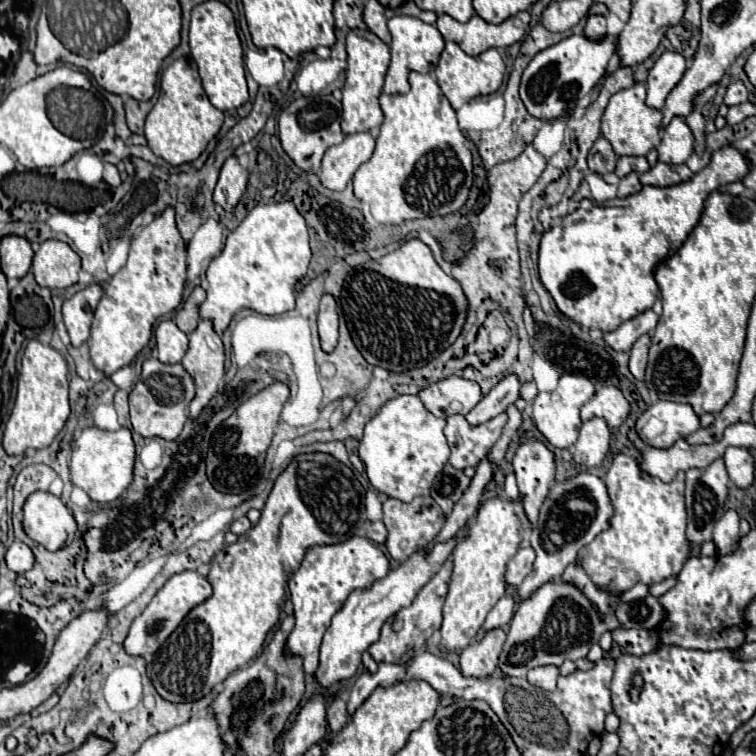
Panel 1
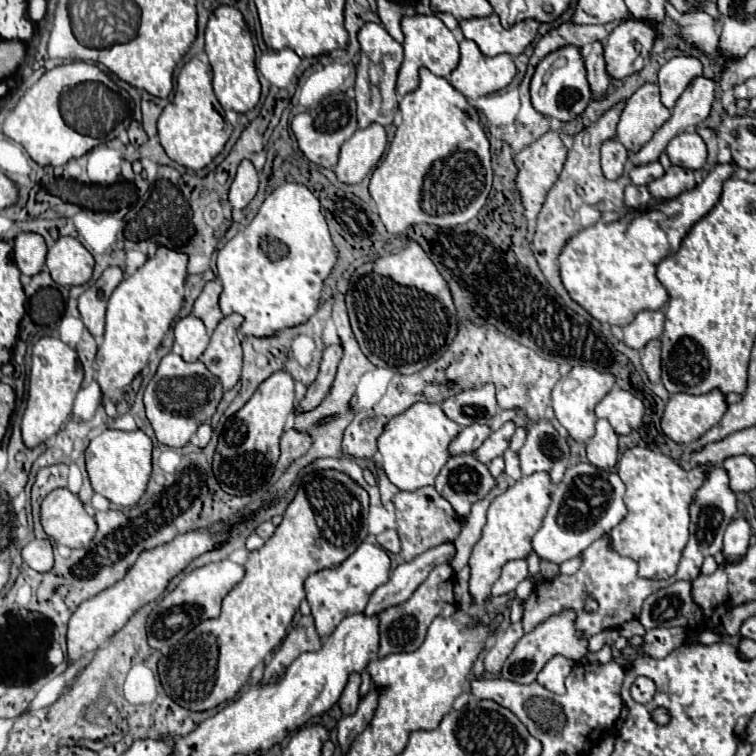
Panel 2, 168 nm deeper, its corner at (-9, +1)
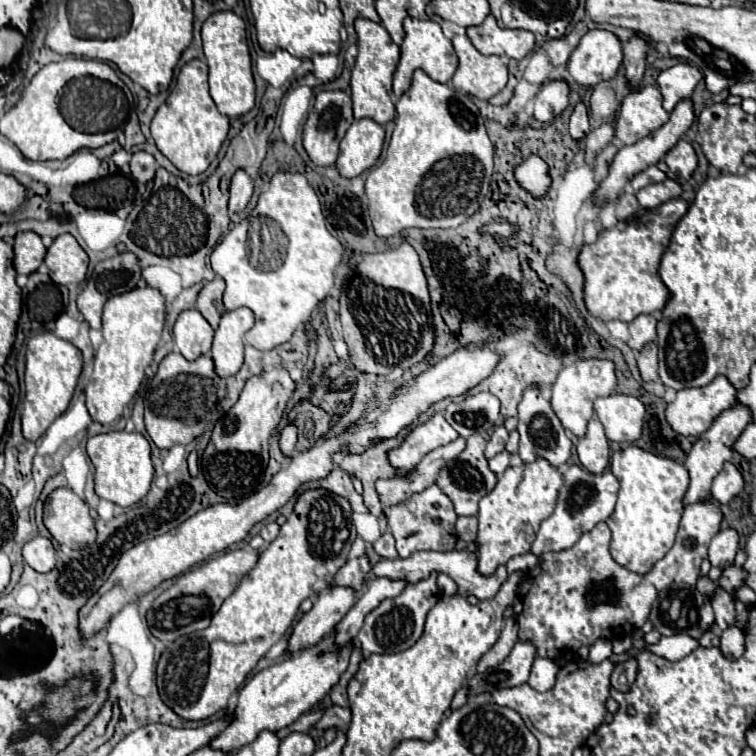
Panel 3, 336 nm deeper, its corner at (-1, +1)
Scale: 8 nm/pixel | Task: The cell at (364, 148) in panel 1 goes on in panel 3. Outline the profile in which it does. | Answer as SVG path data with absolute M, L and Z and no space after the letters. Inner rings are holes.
M370 118L352 122L346 136L340 142L340 154L336 168L344 178L356 178L372 168L382 152L384 128Z

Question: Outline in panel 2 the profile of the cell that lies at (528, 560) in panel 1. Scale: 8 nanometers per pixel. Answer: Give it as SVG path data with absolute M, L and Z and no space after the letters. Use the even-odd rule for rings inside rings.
M526 560L506 562L504 568L502 568L502 576L492 586L492 596L502 596L502 594L508 594L508 592L516 590L516 586L524 578L528 578L528 564L526 564Z

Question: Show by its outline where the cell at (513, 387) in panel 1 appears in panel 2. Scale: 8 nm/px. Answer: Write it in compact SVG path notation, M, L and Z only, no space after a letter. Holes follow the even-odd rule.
M466 426L462 428L462 432L454 438L454 442L448 446L448 454L456 456L456 454L472 454L474 450L480 448L480 444L490 436L490 428L488 426Z

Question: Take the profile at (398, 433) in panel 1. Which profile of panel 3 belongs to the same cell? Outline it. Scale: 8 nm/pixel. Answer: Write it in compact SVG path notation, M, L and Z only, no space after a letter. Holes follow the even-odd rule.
M436 412L428 422L414 426L408 436L404 436L398 448L390 448L386 452L390 466L396 470L396 476L414 474L418 462L434 448L448 444L458 438L458 432L444 420L440 412Z

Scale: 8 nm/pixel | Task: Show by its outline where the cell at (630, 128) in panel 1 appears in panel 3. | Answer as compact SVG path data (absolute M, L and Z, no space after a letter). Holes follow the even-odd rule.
M640 86L630 92L616 118L616 138L622 144L634 144L648 136L668 120L668 112L662 108L662 94L658 86Z

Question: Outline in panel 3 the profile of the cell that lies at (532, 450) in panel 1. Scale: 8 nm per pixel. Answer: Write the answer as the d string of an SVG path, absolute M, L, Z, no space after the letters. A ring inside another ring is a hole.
M532 386L524 390L522 402L518 404L518 432L520 432L520 450L518 456L524 464L534 462L536 458L546 458L554 468L560 468L568 458L572 450L572 442L566 436L560 420L550 408L550 402L542 396L540 388Z

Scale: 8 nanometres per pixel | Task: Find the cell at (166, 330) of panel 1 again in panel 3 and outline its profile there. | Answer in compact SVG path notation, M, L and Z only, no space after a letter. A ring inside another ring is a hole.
M184 310L176 318L172 334L180 354L186 360L196 360L198 356L210 352L214 330L198 310Z

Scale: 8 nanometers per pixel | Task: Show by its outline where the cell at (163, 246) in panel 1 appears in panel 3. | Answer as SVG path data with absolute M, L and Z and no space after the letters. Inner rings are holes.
M144 284L126 294L106 300L102 314L104 340L94 356L92 384L86 386L86 406L90 416L100 424L112 424L120 418L124 406L134 398L144 380L144 368L152 362L152 354L166 322L166 302L160 290Z

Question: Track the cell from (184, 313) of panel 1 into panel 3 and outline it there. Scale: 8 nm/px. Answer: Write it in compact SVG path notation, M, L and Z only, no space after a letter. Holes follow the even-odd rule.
M214 278L212 282L204 284L204 288L198 294L196 300L196 310L210 322L210 326L218 326L220 316L224 314L224 306L222 306L222 292L224 292L224 280L222 278Z

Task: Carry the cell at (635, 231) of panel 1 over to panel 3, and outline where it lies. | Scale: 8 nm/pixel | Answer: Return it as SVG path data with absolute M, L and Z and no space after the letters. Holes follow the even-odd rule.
M674 198L662 204L662 212L654 210L652 222L628 222L624 230L602 230L596 242L582 244L578 252L578 266L584 274L584 302L592 316L602 322L632 322L640 314L652 314L654 310L664 308L668 290L658 276L658 262L672 238L672 230L688 208L688 200Z

